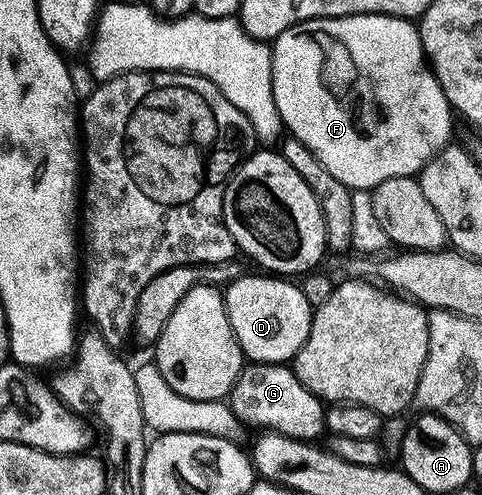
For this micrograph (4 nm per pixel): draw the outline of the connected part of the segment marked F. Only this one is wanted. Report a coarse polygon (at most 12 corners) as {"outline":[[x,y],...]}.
{"outline":[[398,16],[272,45],[292,139],[343,186],[420,177],[455,113]]}

